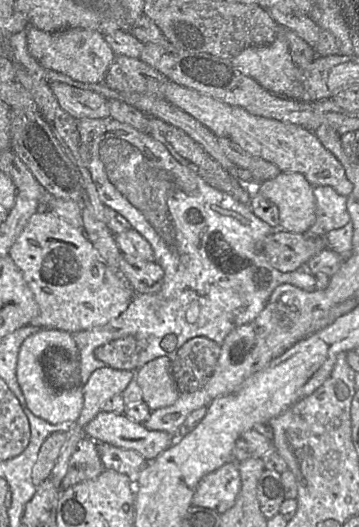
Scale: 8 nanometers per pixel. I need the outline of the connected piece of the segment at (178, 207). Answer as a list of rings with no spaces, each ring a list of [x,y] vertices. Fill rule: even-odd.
[[[111,117],[81,120],[78,129],[83,165],[92,175],[101,202],[124,216],[130,226],[148,241],[155,262],[164,271],[159,292],[136,294],[129,307],[117,318],[103,325],[71,333],[78,349],[82,385],[95,370],[107,367],[96,359],[94,352],[113,340],[127,336],[136,339],[139,346],[137,371],[162,356],[172,361],[179,349],[195,337],[206,337],[221,345],[231,331],[252,322],[265,308],[273,291],[283,284],[293,285],[306,292],[316,290],[313,274],[304,269],[280,272],[261,252],[261,242],[283,229],[270,226],[253,213],[250,205],[209,185],[193,169],[181,164],[163,143],[150,134]]]

